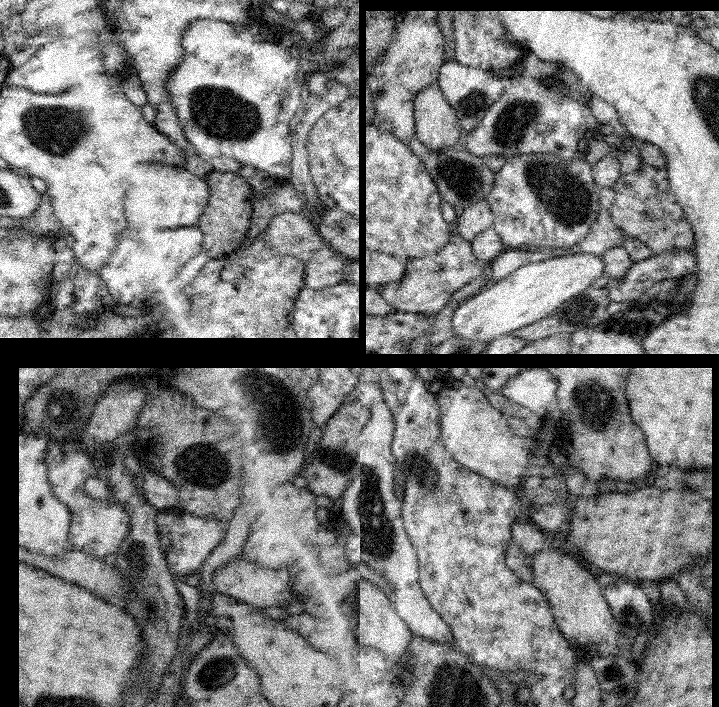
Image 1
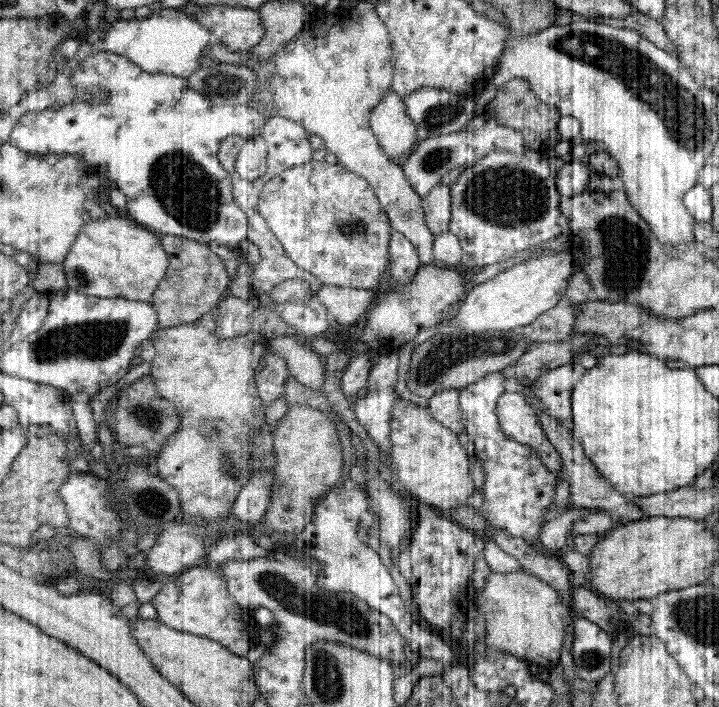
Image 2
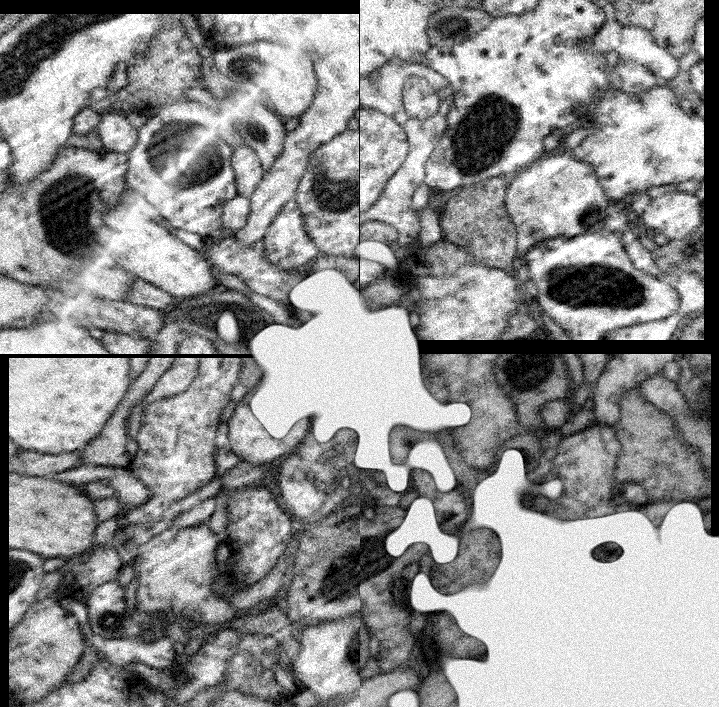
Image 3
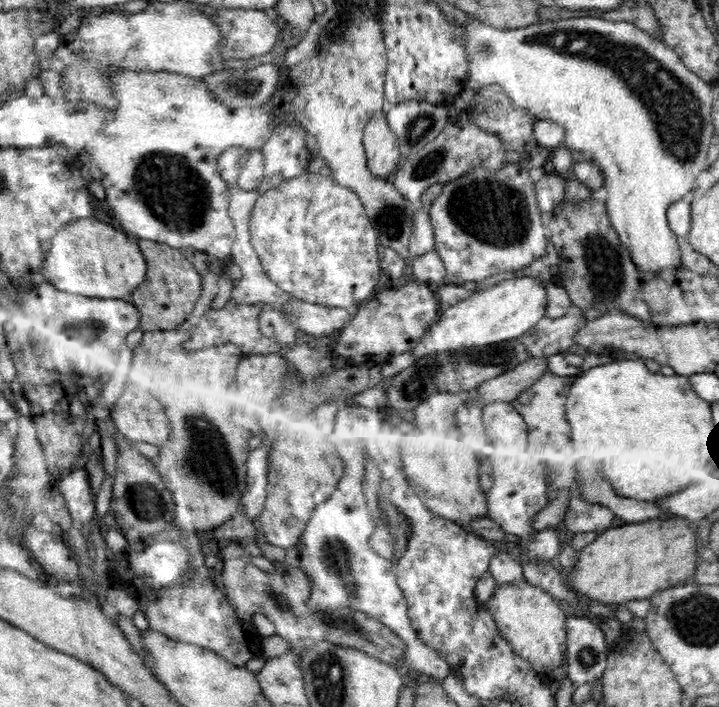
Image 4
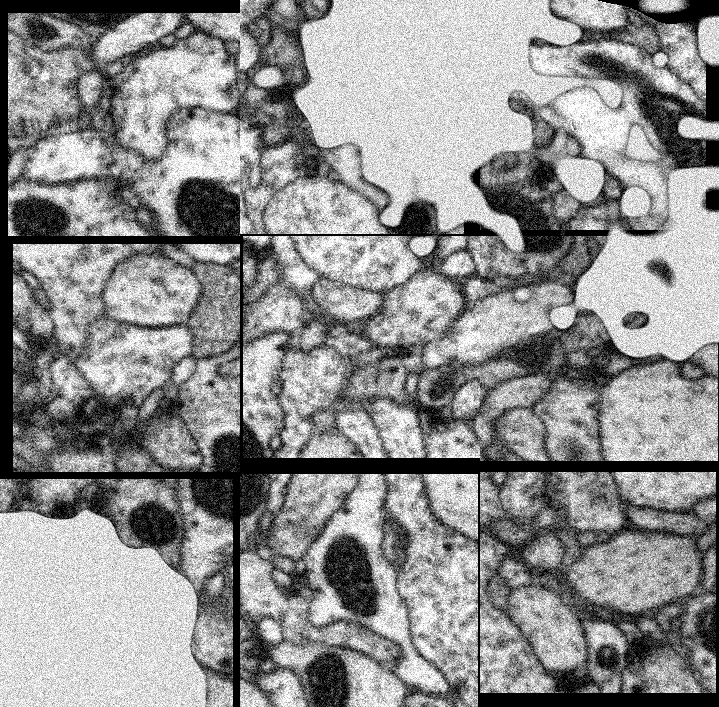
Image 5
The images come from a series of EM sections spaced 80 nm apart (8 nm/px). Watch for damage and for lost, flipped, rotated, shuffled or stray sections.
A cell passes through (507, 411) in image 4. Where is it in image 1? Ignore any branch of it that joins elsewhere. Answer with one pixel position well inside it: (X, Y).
(534, 388)

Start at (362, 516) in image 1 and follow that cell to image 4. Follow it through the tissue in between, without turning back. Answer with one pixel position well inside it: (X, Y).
(343, 570)

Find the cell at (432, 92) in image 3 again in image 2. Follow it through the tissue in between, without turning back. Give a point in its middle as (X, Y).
(158, 140)

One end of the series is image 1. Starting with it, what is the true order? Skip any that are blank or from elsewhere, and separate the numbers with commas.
1, 5, 4, 2, 3

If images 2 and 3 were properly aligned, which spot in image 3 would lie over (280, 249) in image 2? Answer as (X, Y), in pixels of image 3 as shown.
(390, 191)

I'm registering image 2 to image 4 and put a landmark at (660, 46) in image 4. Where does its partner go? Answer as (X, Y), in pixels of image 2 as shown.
(661, 53)

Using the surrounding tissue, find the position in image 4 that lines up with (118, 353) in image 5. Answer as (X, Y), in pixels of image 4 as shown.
(66, 325)

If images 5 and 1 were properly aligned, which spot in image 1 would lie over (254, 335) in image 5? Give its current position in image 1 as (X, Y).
(269, 262)

